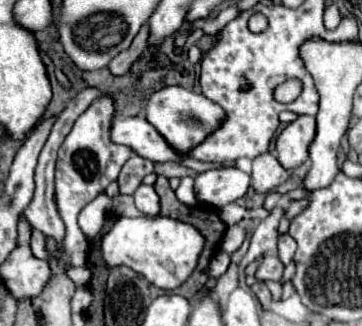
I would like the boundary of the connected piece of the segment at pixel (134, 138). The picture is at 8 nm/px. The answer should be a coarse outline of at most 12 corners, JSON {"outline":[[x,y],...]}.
{"outline":[[114,116],[110,138],[152,162],[180,160],[146,118]]}

